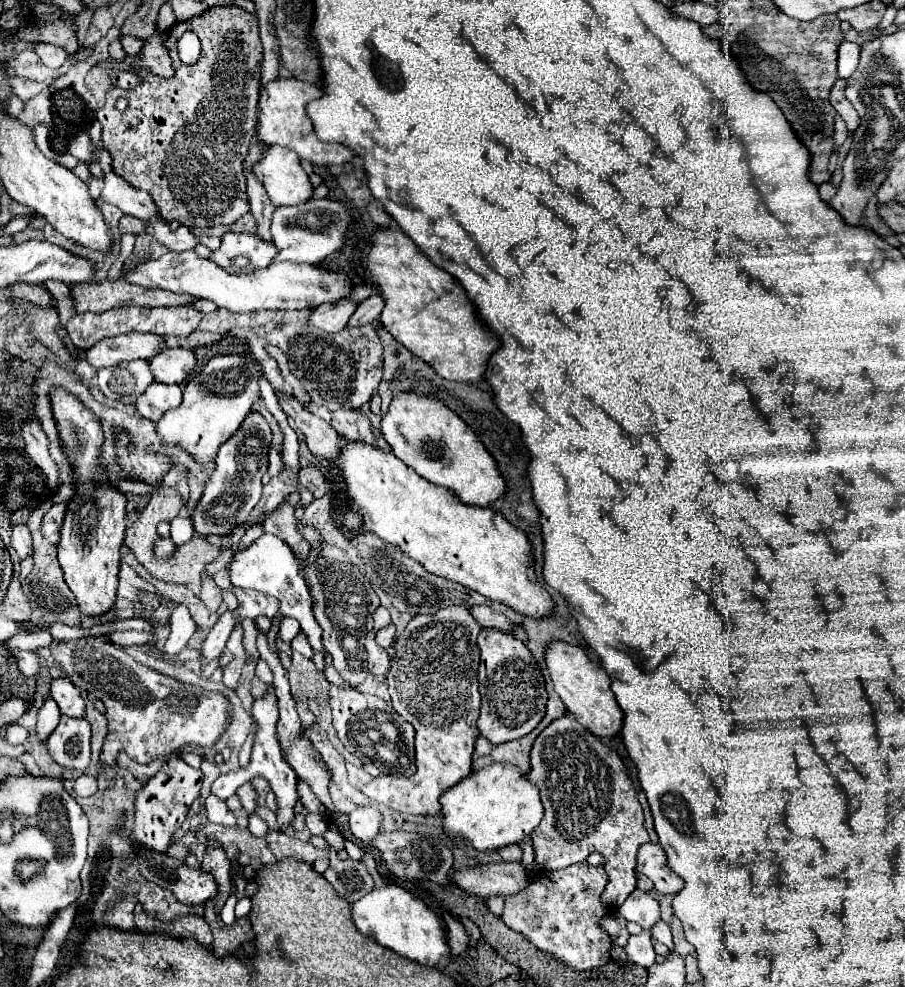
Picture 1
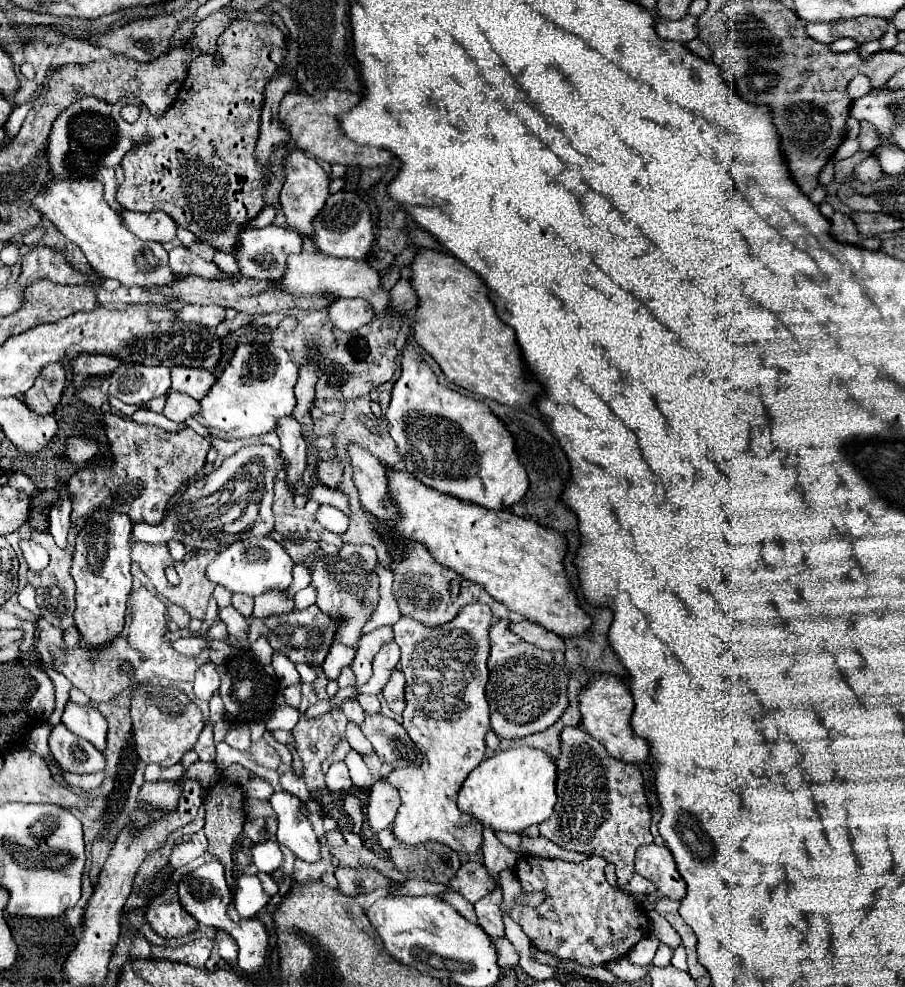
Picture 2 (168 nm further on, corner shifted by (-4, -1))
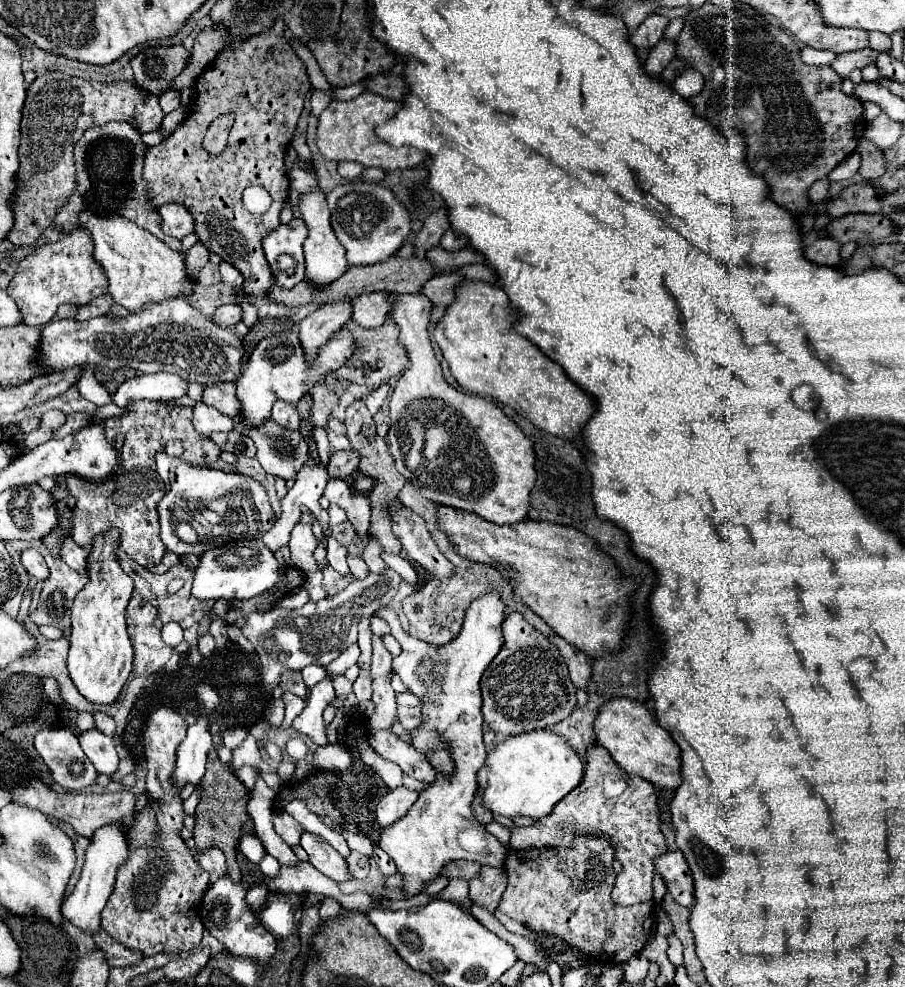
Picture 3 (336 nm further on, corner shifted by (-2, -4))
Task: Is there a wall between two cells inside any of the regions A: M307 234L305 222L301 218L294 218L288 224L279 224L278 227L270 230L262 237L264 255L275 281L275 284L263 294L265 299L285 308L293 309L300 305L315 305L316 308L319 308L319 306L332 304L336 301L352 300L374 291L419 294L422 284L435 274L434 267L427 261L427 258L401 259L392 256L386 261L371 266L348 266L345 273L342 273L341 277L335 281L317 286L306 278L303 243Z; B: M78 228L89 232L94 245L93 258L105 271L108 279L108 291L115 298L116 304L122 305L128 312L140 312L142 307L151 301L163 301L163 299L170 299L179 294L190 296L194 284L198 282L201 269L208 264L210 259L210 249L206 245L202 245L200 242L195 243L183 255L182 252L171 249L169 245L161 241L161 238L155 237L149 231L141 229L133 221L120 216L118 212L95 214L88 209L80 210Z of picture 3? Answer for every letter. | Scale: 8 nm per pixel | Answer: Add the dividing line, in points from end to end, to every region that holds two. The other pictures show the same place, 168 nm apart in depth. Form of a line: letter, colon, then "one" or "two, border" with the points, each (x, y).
A: two, border (305, 278), (290, 288), (284, 288), (275, 284)
B: two, border (183, 255), (186, 276), (193, 284)

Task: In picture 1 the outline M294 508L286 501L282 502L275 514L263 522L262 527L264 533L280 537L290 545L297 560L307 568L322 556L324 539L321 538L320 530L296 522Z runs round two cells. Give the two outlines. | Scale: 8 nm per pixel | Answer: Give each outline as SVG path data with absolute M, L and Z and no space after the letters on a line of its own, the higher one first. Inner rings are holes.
M286 501L282 502L276 508L275 514L263 522L262 527L264 533L280 537L287 545L290 545L297 560L303 563L307 554L310 554L310 545L303 540L303 536L297 530L294 508Z
M297 523L296 527L299 534L303 536L303 540L310 545L310 554L307 554L306 559L302 563L304 568L307 568L311 564L317 562L317 560L320 559L320 556L322 556L321 552L323 551L324 539L321 538L320 530L317 530L312 526L304 526L302 523Z

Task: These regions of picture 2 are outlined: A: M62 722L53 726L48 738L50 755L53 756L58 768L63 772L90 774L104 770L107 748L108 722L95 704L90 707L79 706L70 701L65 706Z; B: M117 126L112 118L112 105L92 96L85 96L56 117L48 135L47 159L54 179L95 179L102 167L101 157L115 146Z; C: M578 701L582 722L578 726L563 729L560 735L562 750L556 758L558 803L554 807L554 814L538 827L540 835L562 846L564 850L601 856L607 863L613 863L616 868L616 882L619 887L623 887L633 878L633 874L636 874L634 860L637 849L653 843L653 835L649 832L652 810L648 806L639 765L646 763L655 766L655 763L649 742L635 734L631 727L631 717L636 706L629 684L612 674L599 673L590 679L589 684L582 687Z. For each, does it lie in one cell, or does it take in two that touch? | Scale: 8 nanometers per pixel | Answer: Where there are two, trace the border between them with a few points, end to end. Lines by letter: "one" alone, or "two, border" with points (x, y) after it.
A: two, border (61, 723), (69, 730), (86, 739), (103, 753)
B: one
C: two, border (580, 724), (616, 759), (638, 766)

